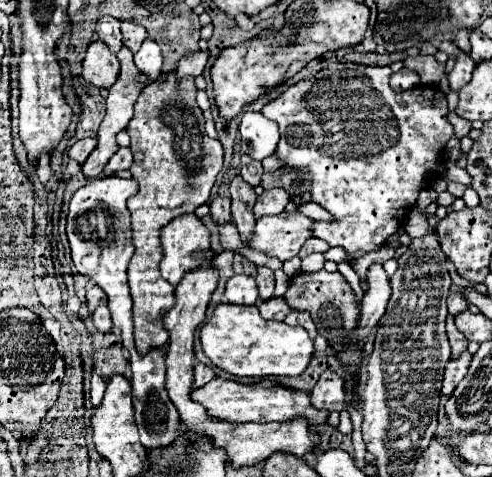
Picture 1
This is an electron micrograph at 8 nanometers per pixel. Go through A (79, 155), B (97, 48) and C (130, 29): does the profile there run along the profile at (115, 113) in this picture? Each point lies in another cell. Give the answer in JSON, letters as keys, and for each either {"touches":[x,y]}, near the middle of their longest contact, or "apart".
{"A":{"touches":[91,152]},"B":{"touches":[118,73]},"C":{"touches":[129,49]}}

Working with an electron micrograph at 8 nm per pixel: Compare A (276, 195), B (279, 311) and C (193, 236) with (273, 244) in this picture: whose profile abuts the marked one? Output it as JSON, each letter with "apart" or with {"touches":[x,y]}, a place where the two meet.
{"A":{"touches":[270,215]},"B":"apart","C":"apart"}

